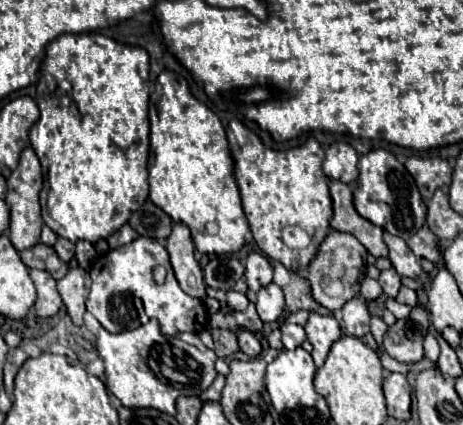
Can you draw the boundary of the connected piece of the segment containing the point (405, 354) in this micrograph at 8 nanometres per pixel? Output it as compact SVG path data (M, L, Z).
M417 306L407 318L397 320L397 324L389 326L383 336L383 348L397 362L417 362L423 358L423 338L427 330L427 310L423 306Z

